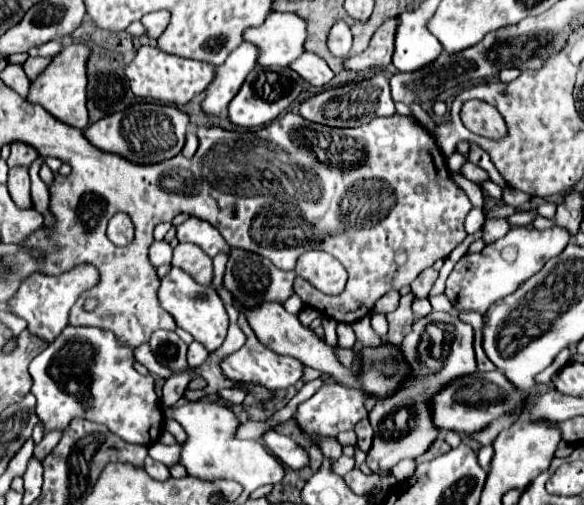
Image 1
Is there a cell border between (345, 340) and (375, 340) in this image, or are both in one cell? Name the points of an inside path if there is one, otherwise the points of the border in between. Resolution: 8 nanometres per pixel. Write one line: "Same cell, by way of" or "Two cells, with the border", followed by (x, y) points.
Two cells, with the border (351, 324), (352, 329), (354, 330), (354, 333), (356, 335), (357, 347)

